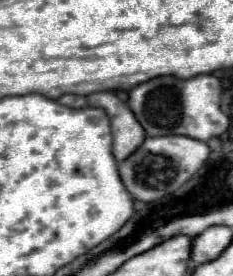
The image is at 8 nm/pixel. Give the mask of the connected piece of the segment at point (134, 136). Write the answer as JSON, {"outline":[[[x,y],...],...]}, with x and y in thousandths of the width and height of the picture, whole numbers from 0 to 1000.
{"outline":[[[433,330],[373,344],[382,380],[442,388],[476,431],[476,482],[485,482],[485,562],[519,591],[536,583],[579,540],[622,511],[622,467],[571,417],[571,402],[528,373],[494,337]]]}

